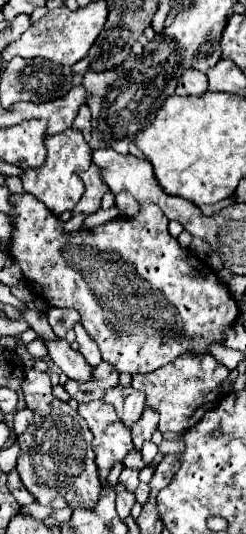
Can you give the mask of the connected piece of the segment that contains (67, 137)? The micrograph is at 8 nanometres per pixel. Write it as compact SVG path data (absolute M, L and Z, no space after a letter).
M68 128L60 134L46 136L46 148L48 148L48 158L46 158L44 166L24 172L22 184L28 194L32 194L40 202L44 202L54 214L62 214L66 210L72 210L84 194L84 184L82 184L80 174L84 170L88 170L92 150L86 144L84 136L76 128Z

